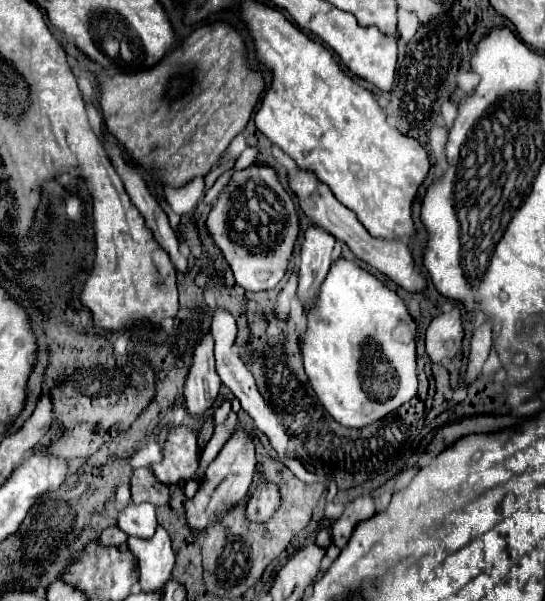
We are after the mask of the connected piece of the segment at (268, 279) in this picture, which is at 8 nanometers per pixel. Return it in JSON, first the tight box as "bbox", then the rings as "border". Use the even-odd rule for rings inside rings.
{"bbox":[207,165,299,291],"border":[[[251,165],[245,171],[235,173],[231,181],[233,181],[233,185],[241,185],[241,181],[247,181],[249,177],[261,177],[261,181],[265,181],[265,185],[269,185],[269,189],[273,193],[277,193],[277,197],[286,209],[288,220],[283,231],[281,231],[279,242],[277,243],[277,237],[273,237],[273,229],[269,229],[269,225],[253,225],[253,229],[245,229],[245,233],[241,233],[243,245],[233,245],[233,241],[229,241],[229,229],[225,229],[225,213],[229,213],[229,205],[225,205],[225,201],[229,201],[229,193],[225,193],[225,197],[221,197],[221,205],[215,205],[211,209],[209,219],[207,219],[207,229],[209,229],[215,245],[221,249],[227,263],[231,265],[235,281],[243,289],[265,291],[265,289],[273,289],[287,271],[289,257],[291,257],[291,251],[293,251],[293,243],[295,243],[297,233],[299,233],[299,219],[297,219],[297,211],[295,211],[295,205],[291,201],[291,195],[281,187],[281,183],[279,183],[279,179],[277,179],[277,175],[271,167]]]}

